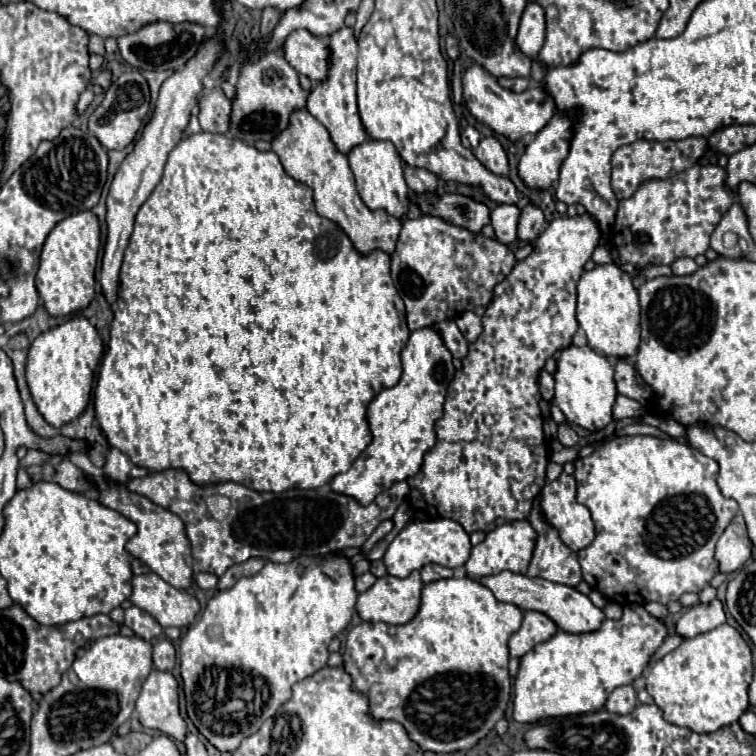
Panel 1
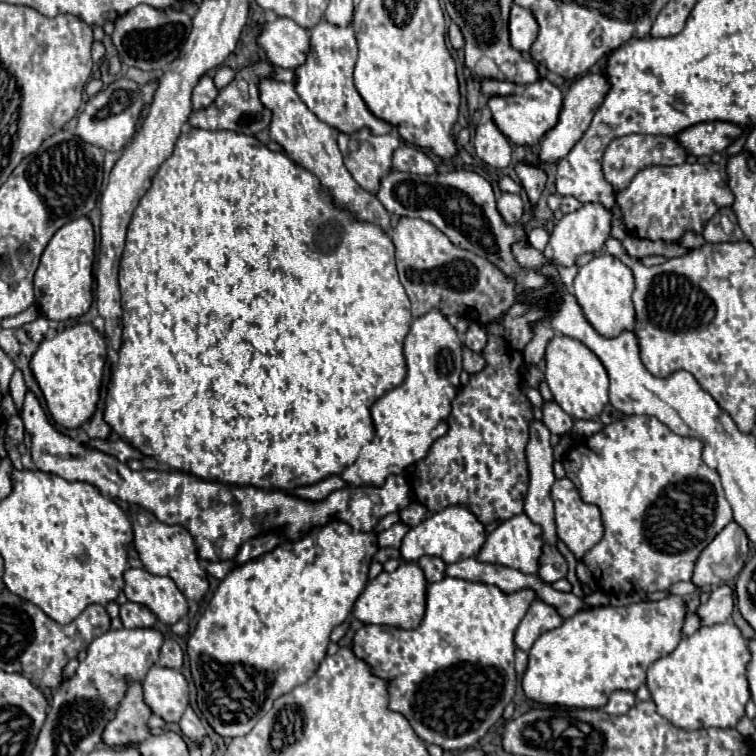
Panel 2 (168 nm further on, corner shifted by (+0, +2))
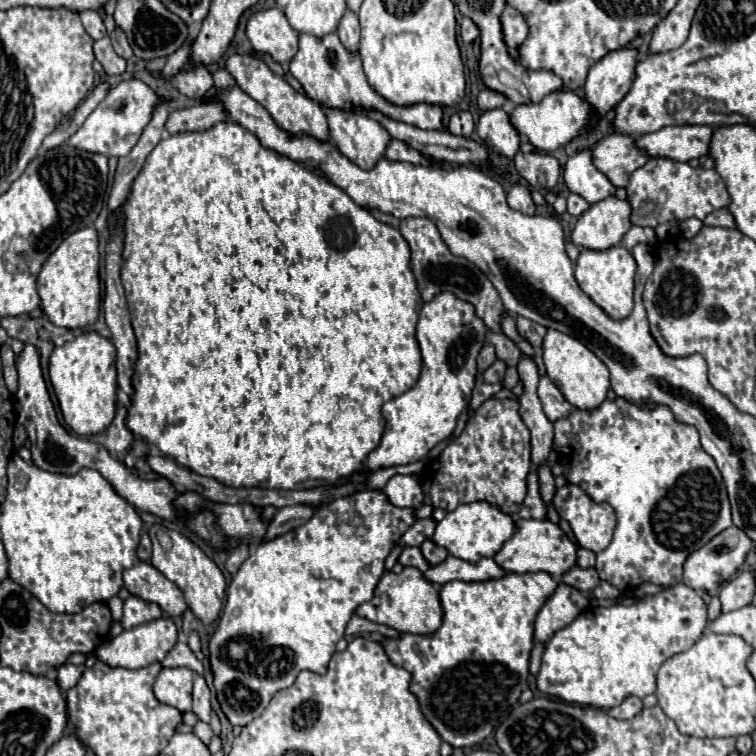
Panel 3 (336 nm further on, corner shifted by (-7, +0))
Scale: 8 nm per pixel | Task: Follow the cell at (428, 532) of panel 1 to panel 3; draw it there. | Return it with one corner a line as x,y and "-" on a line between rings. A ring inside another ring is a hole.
471,502
471,504
461,504
457,510
449,512
437,524
437,530
431,540
435,540
435,544
447,548
449,554
461,560
477,562
479,558
495,556
501,550
503,542
507,542
511,534
515,534
515,528
517,528
515,520
509,514
505,514
499,506
491,506
489,502

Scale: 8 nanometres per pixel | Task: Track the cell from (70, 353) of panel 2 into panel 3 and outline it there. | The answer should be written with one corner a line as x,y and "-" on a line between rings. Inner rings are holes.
87,332
71,342
55,348
49,358
49,378
59,400
59,408
67,426
79,436
91,436
105,430
115,416
117,372
115,346
97,332

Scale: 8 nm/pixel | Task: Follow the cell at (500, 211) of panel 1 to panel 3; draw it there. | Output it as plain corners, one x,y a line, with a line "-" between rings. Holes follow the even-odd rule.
513,184
511,192
507,194
507,202
513,210
521,212
521,214
535,214
535,204
533,204
533,198
531,198
531,192
521,186
521,184

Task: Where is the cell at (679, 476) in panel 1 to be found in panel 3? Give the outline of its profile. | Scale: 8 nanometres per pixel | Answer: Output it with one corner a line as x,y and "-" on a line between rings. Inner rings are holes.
615,398
615,400
605,400
603,404
599,404
597,408
593,410
579,410
575,408
569,416
565,418
559,418
553,422
555,426
555,436
553,440
571,440
571,442
565,442
565,446
559,448
559,462
563,466
563,476
567,478
569,484
577,484
579,488
585,490
585,494
591,498
591,500
597,500
597,502
607,502
615,508
615,514
617,514
617,528
615,528
615,534
613,534
613,540
611,544
597,554
597,562
595,562
595,570
599,572
599,578
601,580
607,580
609,584
617,586
619,590
629,590
629,588
635,588
643,582
651,582
651,584
657,584
657,586
669,586
669,584
677,584
681,582
681,574
683,574
683,560
695,552
695,548
701,548
703,544
707,544
707,540
711,540
713,536
717,536
719,532
723,532
725,528
731,526
731,508
729,508
729,498
727,498
727,490
725,490
725,484
723,484
723,478
721,478
721,472
717,470
715,466
715,460
701,448
701,442
699,442
699,432
695,426
691,424
683,424
683,422
677,422
677,418
673,416
673,412
667,408
667,406
661,406
661,404
655,404
651,408
645,408
645,406
637,406
625,398

